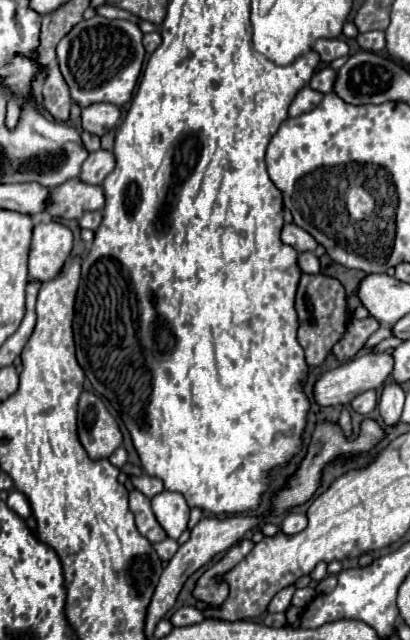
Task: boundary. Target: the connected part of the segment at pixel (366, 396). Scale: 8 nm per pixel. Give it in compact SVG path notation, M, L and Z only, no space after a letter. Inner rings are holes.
M368 390L368 392L364 392L352 400L352 408L358 414L370 414L376 408L376 404L378 404L378 396L374 390Z

